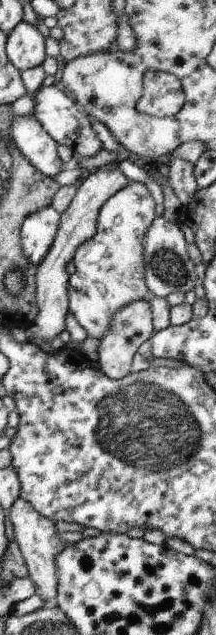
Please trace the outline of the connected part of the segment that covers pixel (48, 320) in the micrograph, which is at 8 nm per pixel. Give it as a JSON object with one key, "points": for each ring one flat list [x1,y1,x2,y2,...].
{"points":[[99,168,98,171,96,171,96,173,94,173,93,175,88,175,88,177,86,177,86,179,84,179,84,181,82,181,82,183,80,183,80,187,78,187,76,189,75,195,73,196,73,199,70,201,70,204,66,207,66,210,62,214,60,214,59,223,58,223,58,226,57,226,57,233,56,233,56,236,54,237,53,243,52,243,52,245,50,245,50,249,48,249,48,252,46,253,46,256,42,259,42,262,36,267,37,271,36,271,36,274,35,274,35,303,36,303,38,312,37,312,37,317,35,318,35,321,34,321,33,325,30,328,28,328,28,330,31,332,31,335,30,335,30,338,29,338,30,341,33,341,31,339,31,336,33,336,34,338,51,340,51,339,57,337,58,333,61,333,63,330,65,330,65,316,68,313,68,308,67,308,67,286,68,286,68,279,69,279,69,275,68,275,68,273,66,273,66,264,73,259,74,253,77,251,77,248,84,241,87,241,88,239,91,239,94,236,94,233,95,233,96,228,97,228,96,215,99,213,100,207,102,207,102,205,107,201,108,197,111,197,114,193,116,193,116,191,119,191,120,189,122,189,122,187,124,187,124,185,126,185,127,182,128,182,128,180,126,180,126,177,124,177,124,175,119,171,118,168,110,169,110,171,108,171,108,169,105,169,105,168]]}

